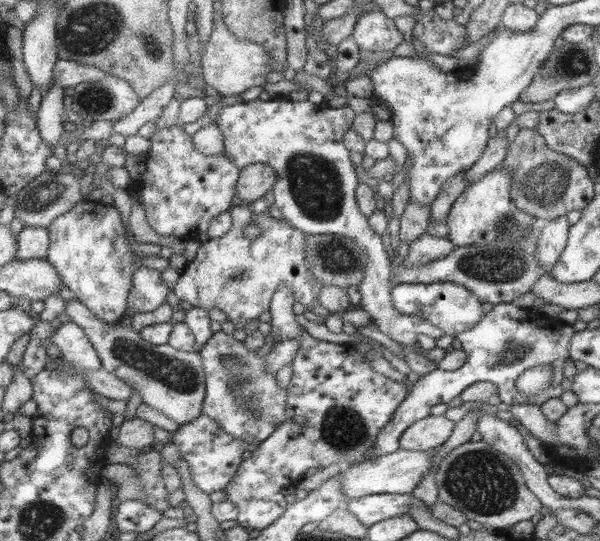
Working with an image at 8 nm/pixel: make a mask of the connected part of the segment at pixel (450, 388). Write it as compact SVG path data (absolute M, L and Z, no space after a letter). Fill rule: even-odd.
M510 303L493 305L491 312L486 312L480 317L475 326L454 336L459 340L466 355L465 363L453 371L435 368L412 383L406 397L399 403L385 426L375 435L372 447L368 453L365 452L366 455L362 461L397 450L401 432L412 422L427 416L428 407L433 407L439 402L448 403L449 400L460 396L461 391L470 384L479 381L495 384L500 402L509 405L527 402L540 407L550 398L561 396L563 388L559 384L563 380L563 362L569 359L570 338L573 333L571 325L541 314L537 309L517 308ZM537 365L551 366L551 384L537 394L529 396L515 390L514 382L517 376L523 370Z

